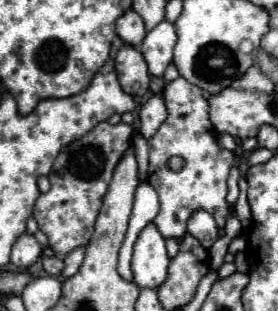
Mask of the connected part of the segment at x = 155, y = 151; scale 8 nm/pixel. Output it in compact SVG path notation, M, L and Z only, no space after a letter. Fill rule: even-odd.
M176 78L166 84L164 98L168 108L168 118L158 128L156 136L148 140L150 144L148 182L156 188L160 196L160 212L154 218L154 224L158 226L164 238L170 238L170 236L182 238L182 234L186 232L186 220L194 210L202 208L206 212L212 212L216 224L222 228L228 216L226 180L228 180L234 154L230 150L220 148L214 142L214 130L208 116L210 102L208 102L208 96L198 86L192 86L184 78ZM172 156L180 156L184 160L182 170L172 170L168 166L168 160Z

